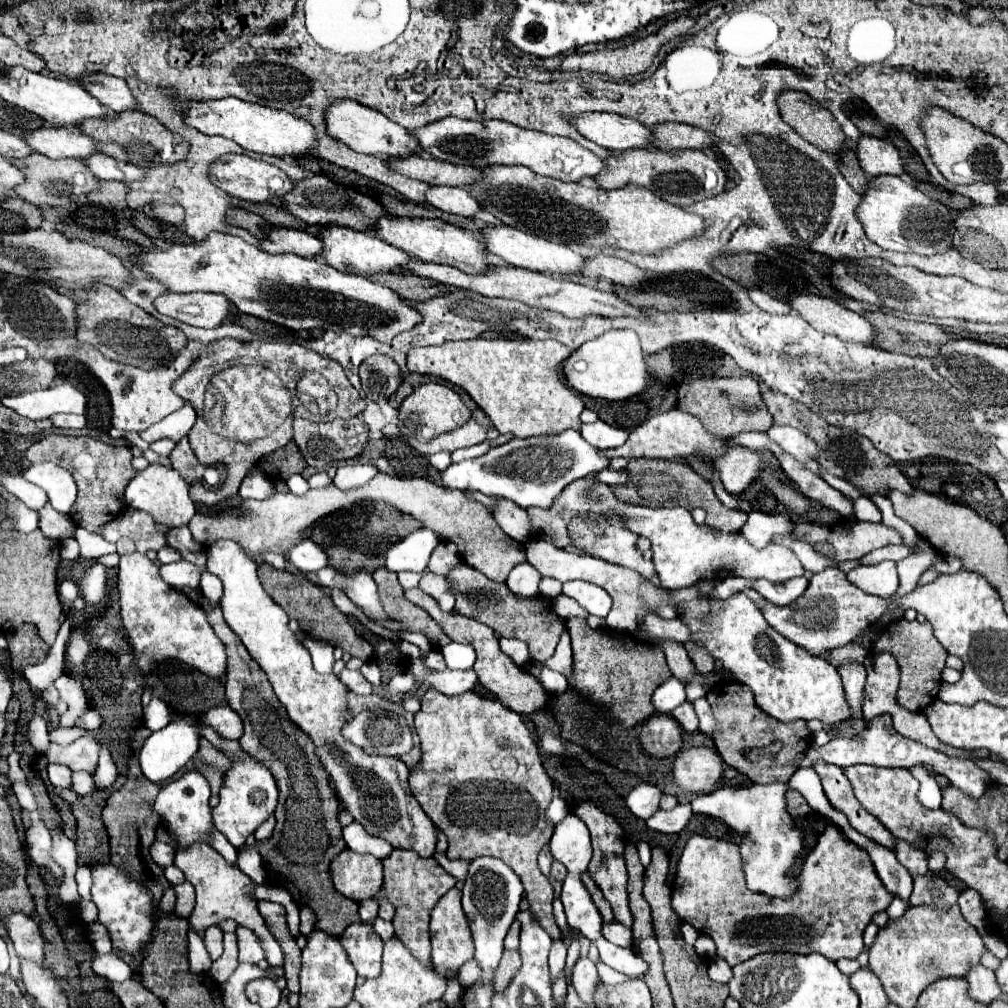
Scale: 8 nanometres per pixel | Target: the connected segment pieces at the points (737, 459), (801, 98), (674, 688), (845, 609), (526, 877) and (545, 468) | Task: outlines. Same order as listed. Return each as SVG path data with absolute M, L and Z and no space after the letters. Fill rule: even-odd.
M746 447L728 449L720 461L720 479L730 495L740 495L762 473L762 455Z
M784 91L778 97L778 107L782 119L814 147L834 153L840 153L840 147L846 141L846 135L834 115L802 91Z
M670 677L664 685L660 685L656 689L652 699L654 699L656 713L670 713L670 709L674 709L676 705L681 705L686 701L684 685L680 685L674 677Z
M830 567L822 573L816 573L810 579L810 585L804 597L800 597L800 601L794 601L788 607L776 607L766 601L764 617L770 623L770 627L774 627L782 637L792 641L794 645L806 649L814 657L824 657L828 651L848 645L864 627L872 625L884 613L886 605L894 599L896 597L890 599L872 597L856 589L852 583L848 583L842 571Z
M428 689L422 699L422 709L414 719L416 733L422 745L420 763L410 771L410 789L418 799L432 823L448 837L448 859L472 861L482 855L498 857L520 877L524 885L530 911L536 921L548 931L552 939L562 939L552 915L552 885L538 869L538 853L552 837L552 825L544 821L544 811L552 799L552 783L542 767L538 747L530 737L530 731L522 723L520 715L504 709L498 701L474 691L466 691L456 697L446 697L434 689ZM506 737L506 747L502 739Z
M568 429L560 435L548 437L530 437L530 439L514 437L506 445L490 449L482 457L454 463L442 471L442 487L470 489L492 497L504 497L514 501L522 509L528 507L548 509L572 481L598 473L606 469L608 463L610 461L606 457L598 455L598 447L586 443L578 431Z

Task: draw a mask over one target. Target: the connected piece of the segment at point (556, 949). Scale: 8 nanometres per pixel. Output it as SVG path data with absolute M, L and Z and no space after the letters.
M554 941L552 943L552 949L550 949L550 975L552 975L552 985L562 975L564 961L566 961L566 945L562 941Z

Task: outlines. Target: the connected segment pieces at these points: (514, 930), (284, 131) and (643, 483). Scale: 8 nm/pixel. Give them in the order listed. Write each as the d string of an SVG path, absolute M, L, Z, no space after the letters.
M516 919L512 925L510 925L510 931L508 931L508 935L506 935L506 943L504 943L504 947L506 949L518 949L519 947L519 935L520 935L520 930L521 930L521 924Z
M236 97L212 99L204 103L192 101L186 109L184 123L190 127L196 127L206 135L220 135L220 137L232 139L248 151L266 153L274 157L302 157L302 155L314 153L316 149L316 129L302 117L296 117L288 111L256 105L256 103L244 103Z
M630 459L626 465L626 473L628 481L624 485L610 487L612 493L624 503L642 507L676 507L676 505L684 505L686 509L702 507L708 513L708 525L718 527L722 531L740 531L746 523L746 513L726 509L714 495L712 485L698 473L694 473L694 469L686 463L664 459Z

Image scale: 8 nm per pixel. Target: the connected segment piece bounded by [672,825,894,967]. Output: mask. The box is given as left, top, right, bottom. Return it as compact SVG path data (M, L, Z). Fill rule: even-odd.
M834 825L822 833L822 839L818 839L816 847L806 857L802 873L798 877L796 893L790 897L768 897L764 893L750 891L742 873L740 847L736 843L704 835L692 835L688 839L678 861L676 879L672 887L672 909L678 913L678 917L690 923L696 931L710 935L716 943L716 955L732 967L742 961L748 961L758 953L774 951L788 951L798 955L820 953L830 961L838 961L842 957L856 959L864 951L862 933L866 925L876 913L886 911L892 899L894 897L880 883L868 853L846 841Z

